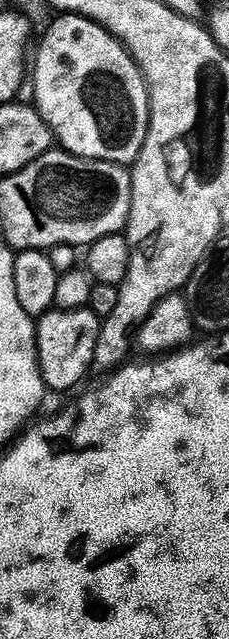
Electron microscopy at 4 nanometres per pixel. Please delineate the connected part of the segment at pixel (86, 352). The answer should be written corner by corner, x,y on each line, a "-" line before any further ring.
58,307
38,318
35,338
39,348
39,370
43,373
43,383
52,394
67,393
75,389
87,377
87,372
97,361
99,352
99,336
103,334
103,321
94,313
94,308
86,309
60,309

